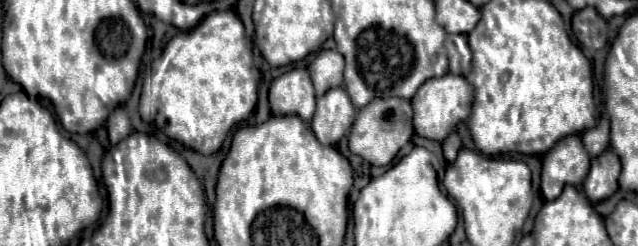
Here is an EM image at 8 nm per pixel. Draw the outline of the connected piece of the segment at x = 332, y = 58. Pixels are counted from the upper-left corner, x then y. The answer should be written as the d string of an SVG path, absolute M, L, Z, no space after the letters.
M319 51L319 55L309 65L311 81L315 85L317 97L331 87L343 85L343 57L337 51Z

